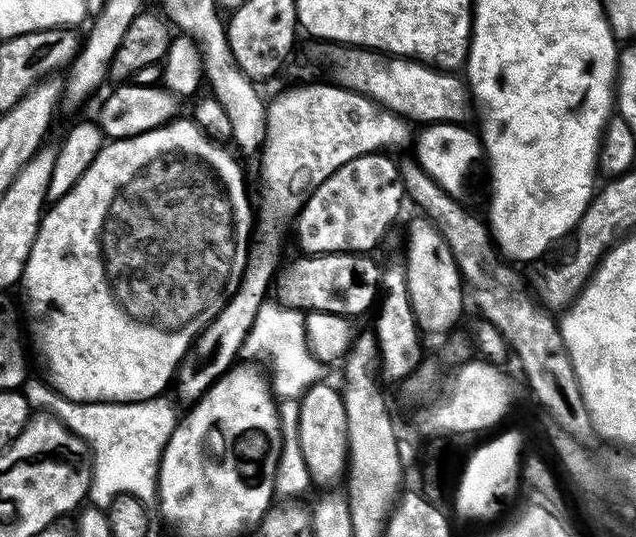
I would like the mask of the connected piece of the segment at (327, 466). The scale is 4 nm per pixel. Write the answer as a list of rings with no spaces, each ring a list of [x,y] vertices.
[[[328,382],[318,383],[312,387],[305,398],[300,400],[299,413],[299,449],[303,449],[303,461],[307,465],[310,484],[316,487],[337,487],[346,482],[349,469],[349,426],[347,425],[347,409],[345,396],[340,390],[329,387]]]

